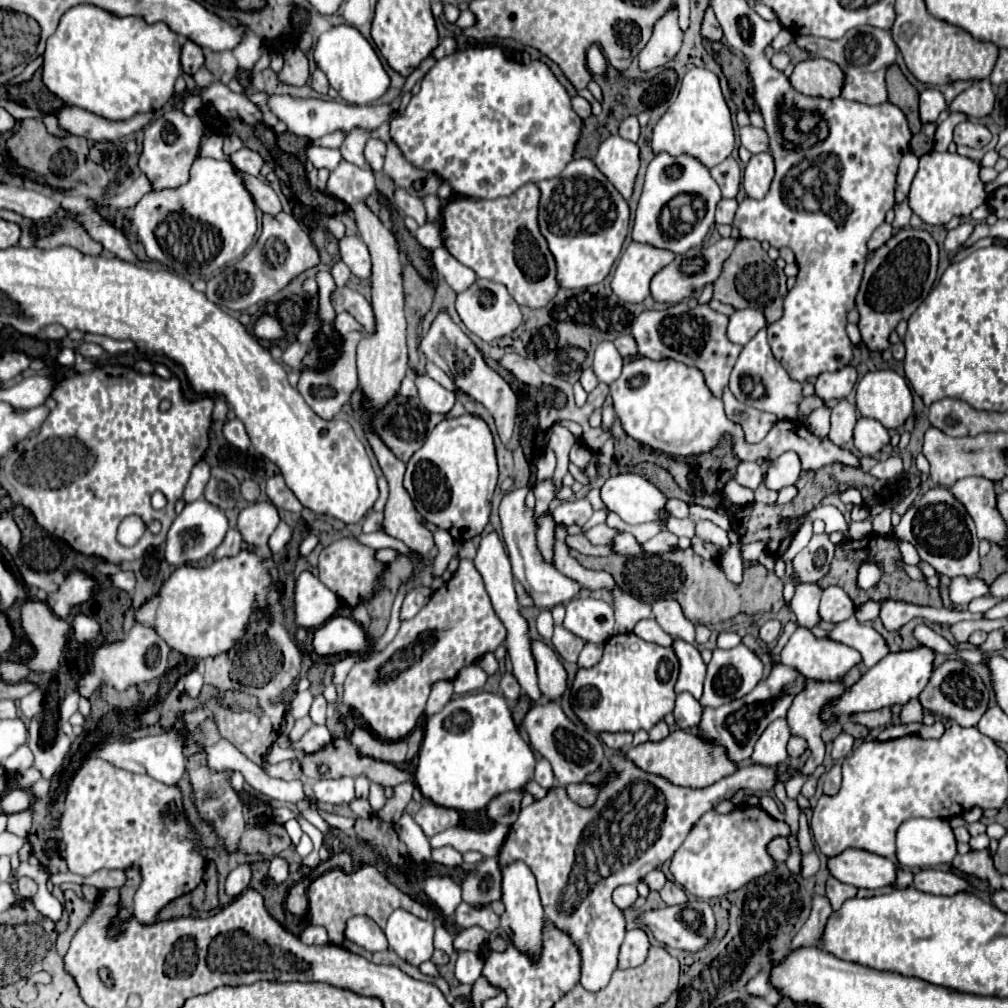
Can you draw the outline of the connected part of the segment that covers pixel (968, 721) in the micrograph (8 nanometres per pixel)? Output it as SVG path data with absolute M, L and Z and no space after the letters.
M944 661L942 665L938 665L932 671L930 681L918 699L926 711L936 713L938 717L946 717L950 721L956 721L962 727L976 727L988 709L990 693L986 689L980 673L976 673L970 665L966 665L962 661Z

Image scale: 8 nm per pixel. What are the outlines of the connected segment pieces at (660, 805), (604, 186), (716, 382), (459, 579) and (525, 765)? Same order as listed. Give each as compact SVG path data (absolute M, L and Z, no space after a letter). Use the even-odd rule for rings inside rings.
M856 667L856 671L852 671L844 683L816 683L808 679L808 687L796 695L786 721L790 731L804 737L808 747L812 747L812 755L800 769L786 765L786 769L778 775L776 767L742 765L736 773L720 779L712 787L686 789L664 783L664 779L656 779L656 775L644 775L644 771L632 767L632 763L618 753L604 767L600 767L596 775L588 775L586 781L598 783L604 773L618 773L618 777L612 779L608 789L600 793L596 805L590 809L584 809L568 799L564 787L556 787L550 789L544 799L534 801L530 807L520 811L518 821L510 827L498 859L502 865L522 861L534 873L546 919L556 929L566 933L580 951L580 983L586 991L604 989L618 967L618 951L624 941L626 919L624 911L614 905L612 891L626 883L638 883L646 873L672 859L692 825L706 811L714 809L716 803L730 799L734 791L768 791L774 789L778 781L788 783L798 775L812 775L824 759L824 743L820 741L824 723L820 723L816 711L820 711L828 699L840 695L844 687L852 685L856 675L860 675L860 667Z
M572 159L560 177L546 179L538 183L542 197L540 197L540 231L544 231L544 237L548 239L550 251L556 257L558 265L558 279L562 287L578 289L578 287L590 287L600 281L604 281L616 263L616 259L622 253L624 239L628 235L630 225L630 207L626 199L614 189L614 185L600 173L600 169L594 165L592 159Z
M686 301L666 307L664 311L644 311L632 325L632 335L638 343L638 353L642 357L662 361L674 359L688 367L696 367L702 371L704 381L714 397L722 399L724 387L728 387L730 371L742 351L742 345L732 343L726 337L728 315L722 315L710 305L696 305L694 309L688 307Z
M460 559L456 573L444 587L432 593L430 601L412 619L402 621L398 635L380 653L356 663L346 681L342 703L360 715L382 739L400 741L416 727L424 715L432 685L438 681L454 681L464 667L474 665L486 653L494 653L506 639L506 629L492 611L490 597L484 589L482 575L476 571L470 559ZM420 637L434 637L434 643L426 647L418 661L406 671L398 673L396 679L378 679L378 669L400 649L408 649Z
M482 691L454 697L440 713L428 717L414 779L422 795L440 807L452 807L458 811L484 811L494 797L506 791L522 791L526 783L534 779L534 767L534 751L520 737L506 697Z

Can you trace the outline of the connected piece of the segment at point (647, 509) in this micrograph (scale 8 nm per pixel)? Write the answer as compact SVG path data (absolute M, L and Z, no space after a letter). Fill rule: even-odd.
M624 473L610 477L600 495L610 511L616 511L626 523L632 525L672 517L670 511L666 511L668 497L640 475Z

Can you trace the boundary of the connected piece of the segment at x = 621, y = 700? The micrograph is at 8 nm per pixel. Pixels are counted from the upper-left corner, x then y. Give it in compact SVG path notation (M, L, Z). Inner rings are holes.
M634 633L610 637L596 667L578 669L572 685L572 709L578 719L596 733L602 731L650 731L674 709L674 683L680 663L674 649L658 647Z

